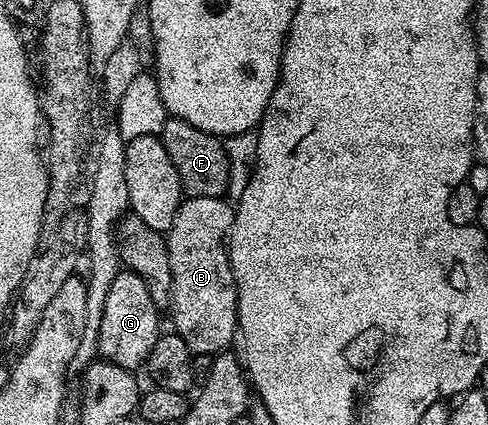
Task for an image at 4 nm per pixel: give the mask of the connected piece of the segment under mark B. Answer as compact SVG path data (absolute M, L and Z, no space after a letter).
M181 199L174 222L166 234L172 275L172 324L175 335L186 342L196 356L219 354L238 336L236 279L228 257L228 236L236 217L227 199Z

